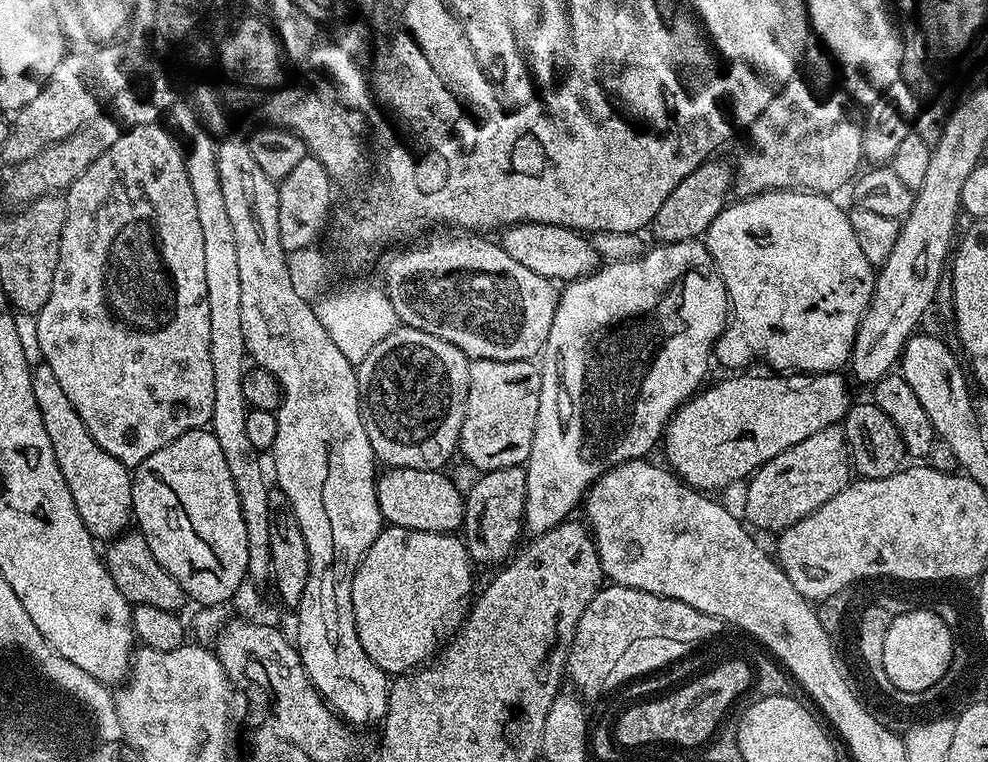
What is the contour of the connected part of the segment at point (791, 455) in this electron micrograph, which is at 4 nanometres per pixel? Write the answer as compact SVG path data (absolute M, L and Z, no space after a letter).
M843 427L818 430L818 434L810 434L810 438L798 442L798 446L782 450L782 454L770 458L770 462L752 473L746 484L748 493L744 496L743 515L753 529L765 528L779 534L818 510L818 506L830 502L830 498L842 491L853 476L852 458L848 455Z

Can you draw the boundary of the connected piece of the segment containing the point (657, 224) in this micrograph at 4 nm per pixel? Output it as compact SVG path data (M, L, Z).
M709 158L698 166L678 186L674 186L674 191L666 197L666 202L662 202L658 214L654 214L650 225L650 232L661 244L673 244L674 242L686 242L703 237L707 232L710 222L718 218L718 214L729 203L730 193L734 188L734 168L721 158Z

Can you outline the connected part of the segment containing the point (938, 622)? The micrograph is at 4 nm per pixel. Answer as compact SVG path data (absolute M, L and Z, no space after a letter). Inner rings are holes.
M927 607L915 608L893 615L883 647L882 662L885 663L885 672L889 675L890 682L902 691L934 686L946 674L954 649L953 629L948 628L942 618Z

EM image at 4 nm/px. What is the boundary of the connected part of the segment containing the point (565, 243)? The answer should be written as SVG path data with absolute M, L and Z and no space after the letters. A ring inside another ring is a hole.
M538 222L509 224L499 233L498 243L521 266L526 266L529 270L534 270L534 274L542 274L542 278L553 282L567 282L588 276L602 264L601 256L596 252L591 239L566 226Z

